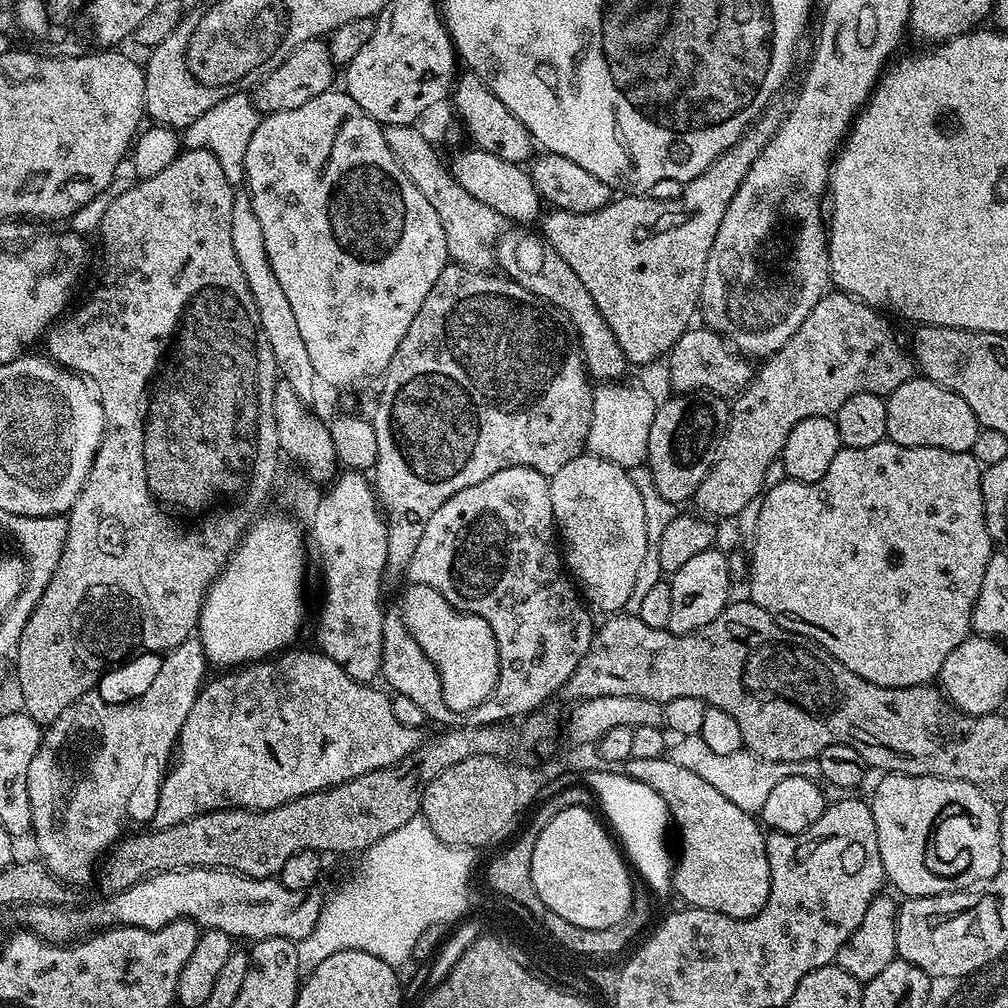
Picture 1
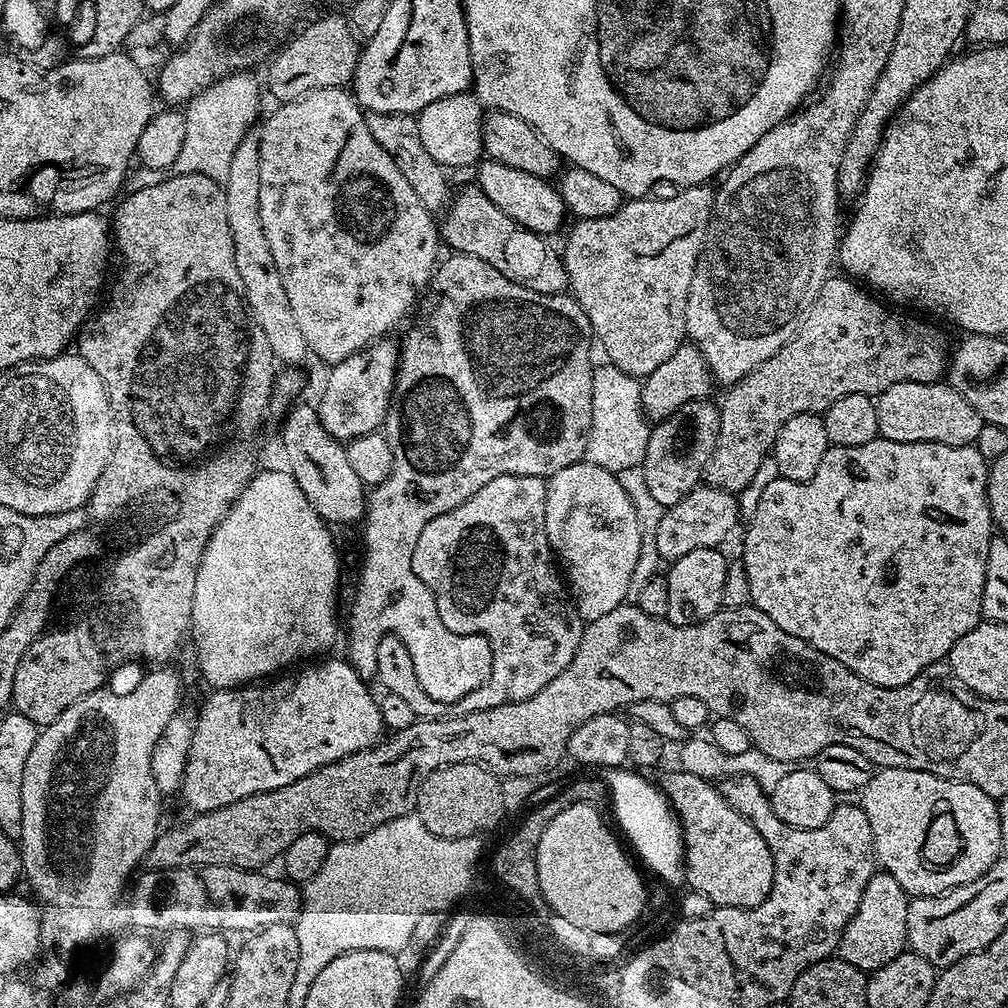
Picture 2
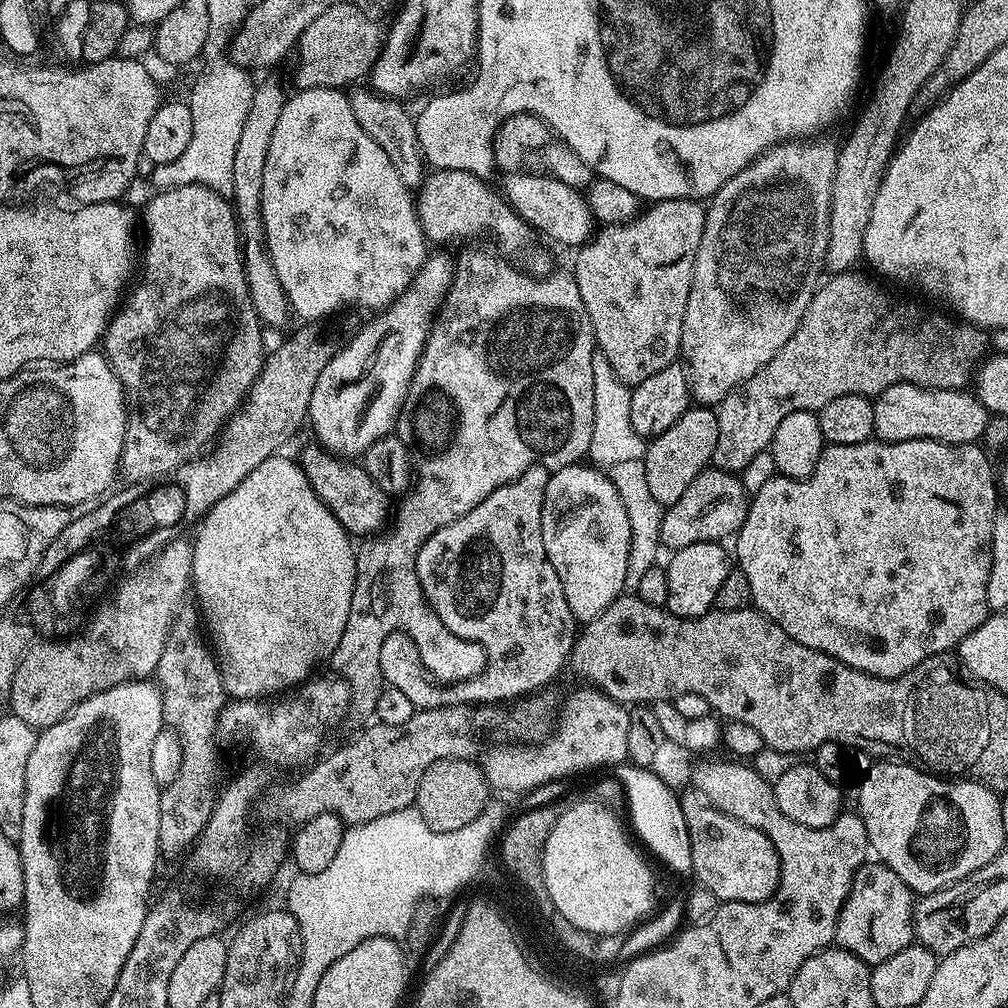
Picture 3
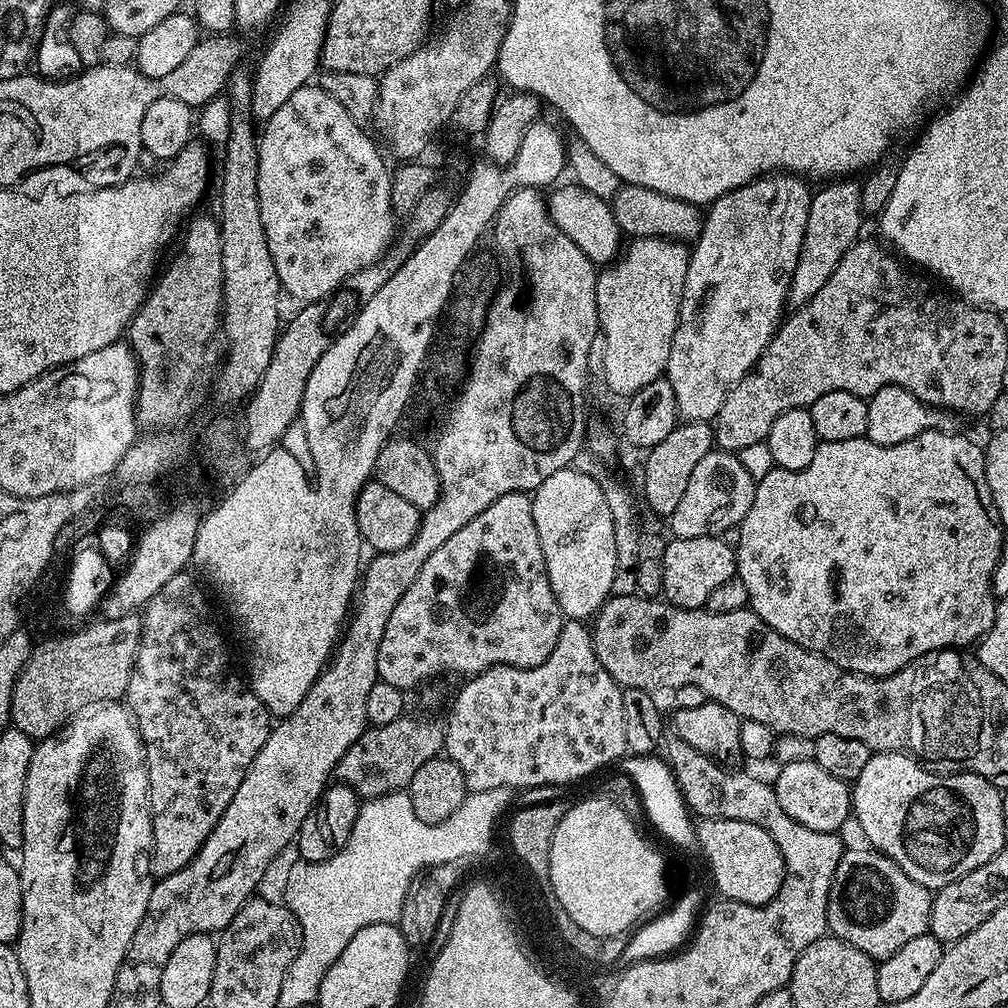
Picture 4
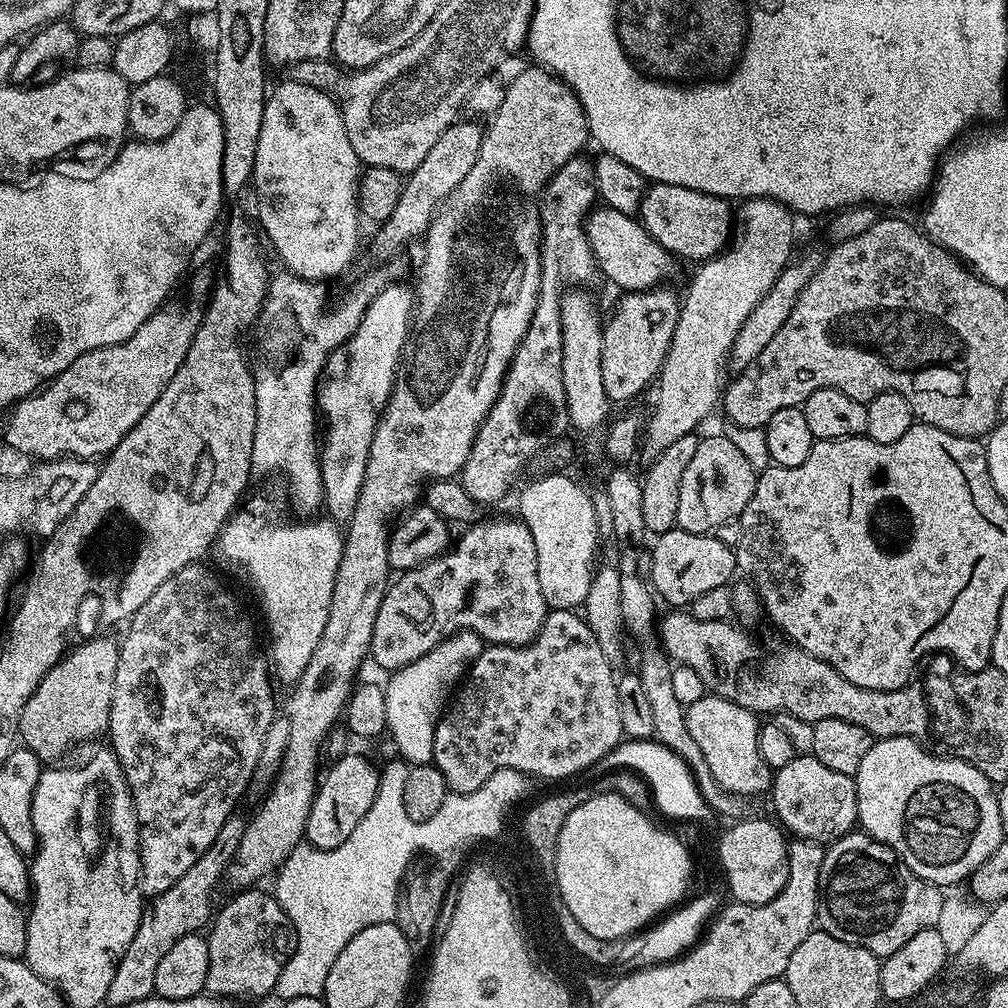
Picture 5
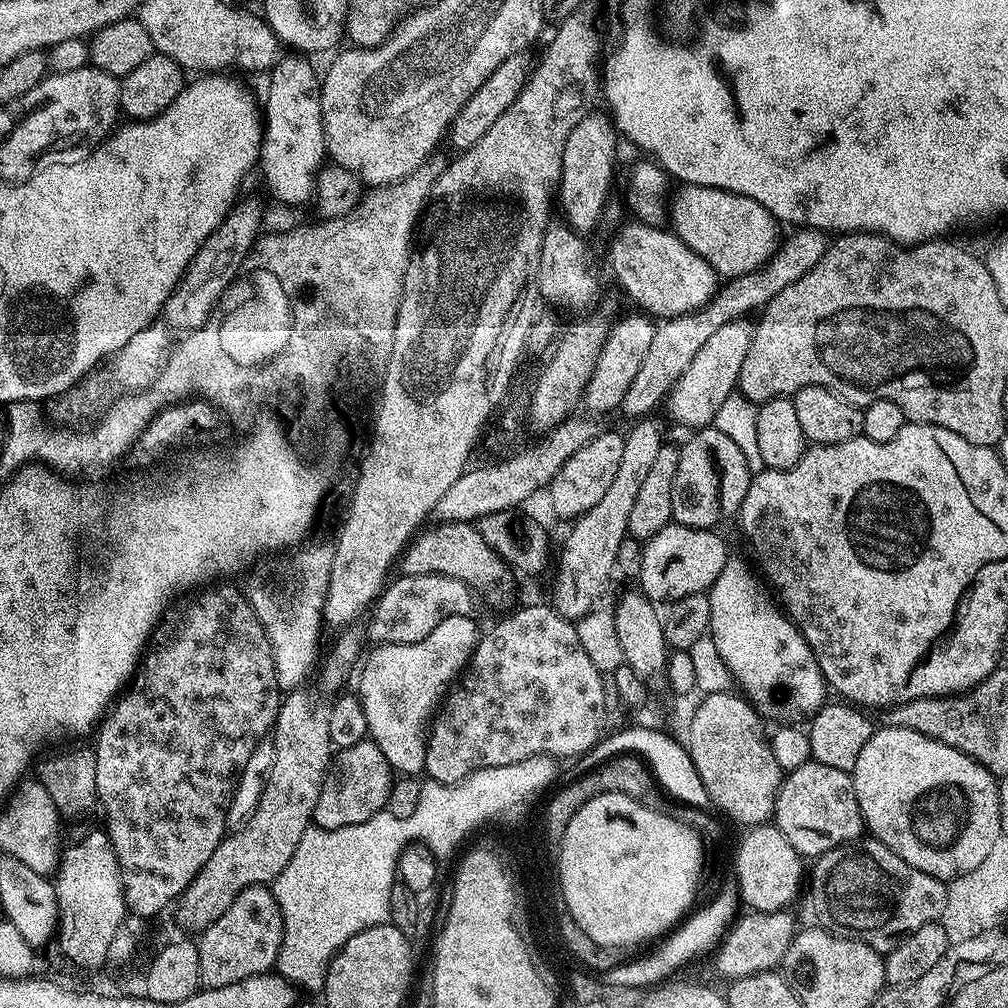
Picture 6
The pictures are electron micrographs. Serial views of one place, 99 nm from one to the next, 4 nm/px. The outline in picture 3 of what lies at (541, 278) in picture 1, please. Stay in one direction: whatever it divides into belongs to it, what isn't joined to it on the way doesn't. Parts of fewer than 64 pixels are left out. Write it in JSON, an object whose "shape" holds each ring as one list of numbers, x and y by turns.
{"shape":[[437,168,429,171,414,196,416,217,420,220,425,241,458,240,462,236,480,236,484,231,488,231,500,243,501,249,499,248,499,251,513,265,519,266,528,274,547,273,553,267,553,265,551,266,552,260,536,245,536,239,538,239,537,233,513,210,511,204,508,203,507,199,497,189,496,193,494,189,487,188,484,184,487,183,481,177,470,174,468,170]]}

